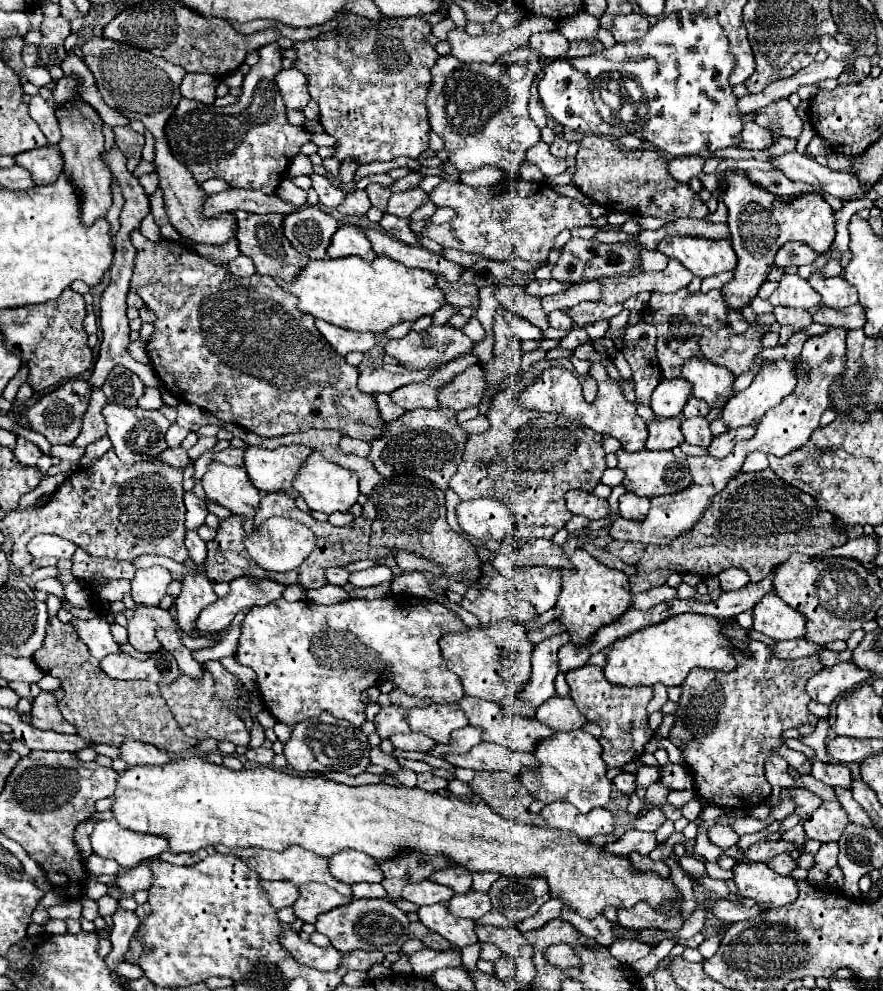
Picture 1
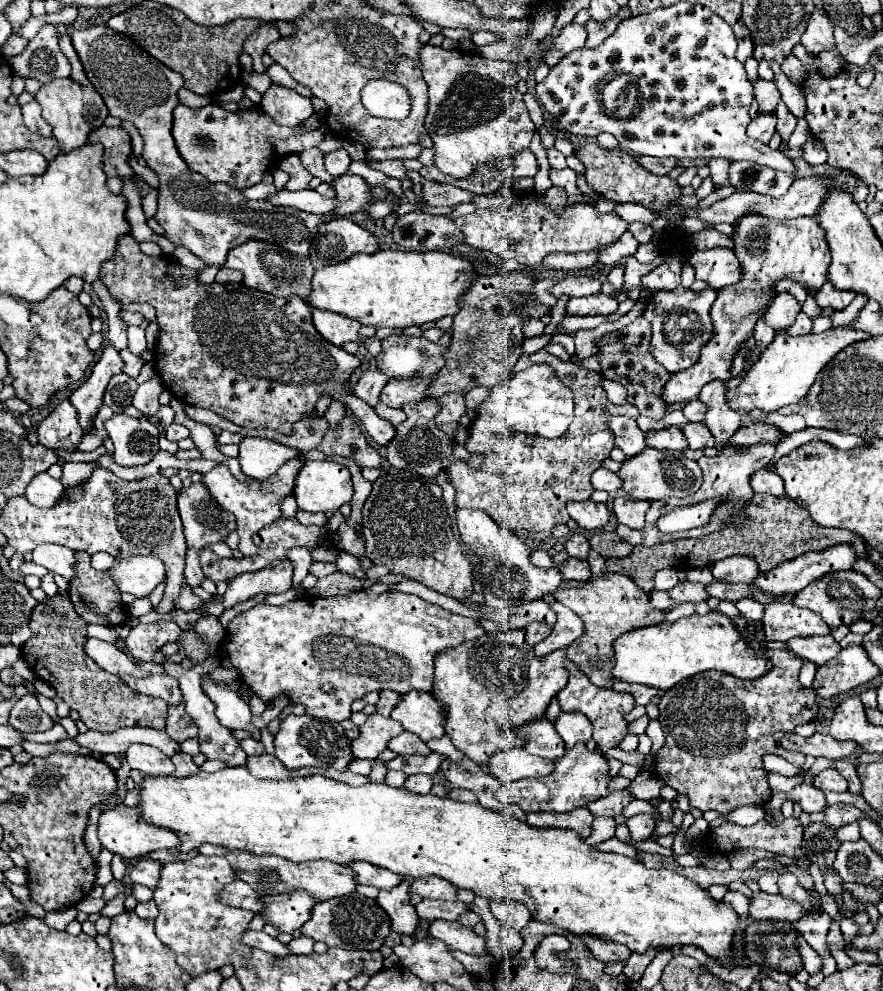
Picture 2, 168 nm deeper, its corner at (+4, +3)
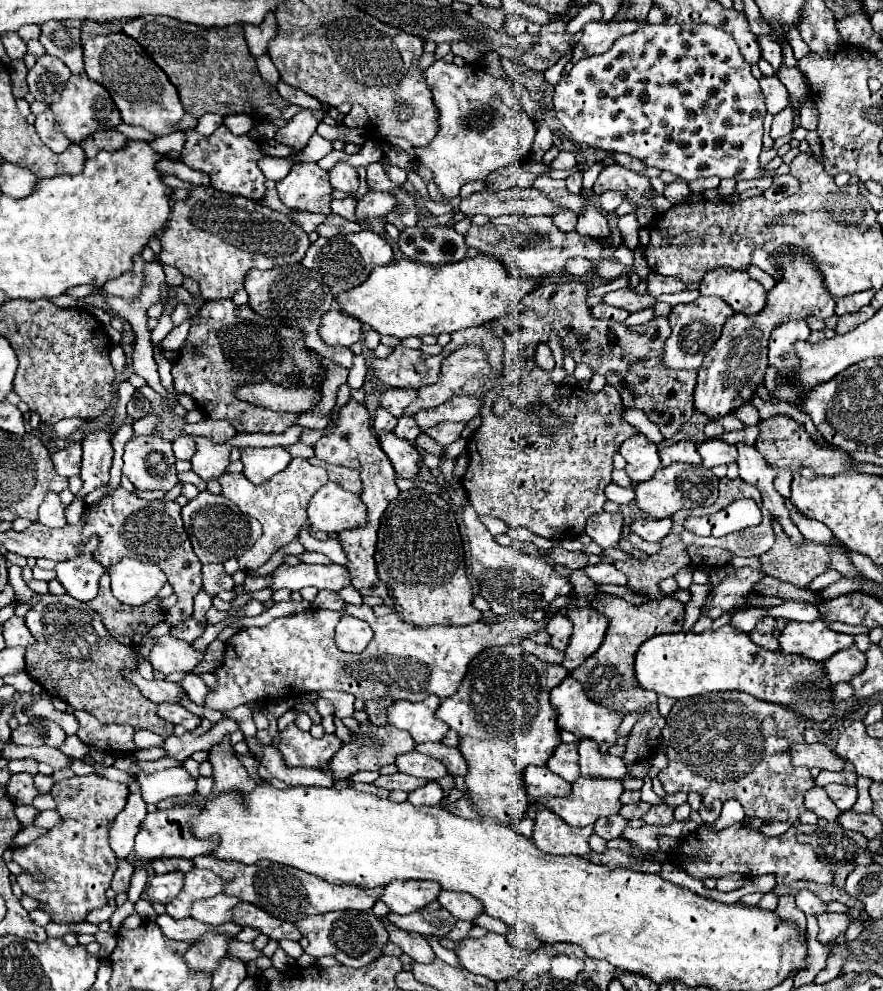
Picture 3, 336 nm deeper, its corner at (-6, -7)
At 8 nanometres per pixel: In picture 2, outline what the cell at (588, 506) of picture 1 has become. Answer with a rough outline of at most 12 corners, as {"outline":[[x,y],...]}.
{"outline":[[568,501],[568,515],[584,529],[604,527],[606,503]]}

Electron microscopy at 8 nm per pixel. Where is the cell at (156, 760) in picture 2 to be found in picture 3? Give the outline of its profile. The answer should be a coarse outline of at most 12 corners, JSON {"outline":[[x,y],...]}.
{"outline":[[184,767],[140,773],[142,799],[154,805],[166,797],[196,791]]}

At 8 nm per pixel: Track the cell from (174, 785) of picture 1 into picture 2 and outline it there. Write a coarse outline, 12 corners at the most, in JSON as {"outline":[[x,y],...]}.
{"outline":[[246,767],[144,777],[202,843],[436,875],[724,965],[730,905],[480,803]]}

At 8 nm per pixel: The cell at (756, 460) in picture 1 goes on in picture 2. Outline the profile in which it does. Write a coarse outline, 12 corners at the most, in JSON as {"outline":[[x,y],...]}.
{"outline":[[768,469],[752,475],[758,493],[784,495],[782,479]]}

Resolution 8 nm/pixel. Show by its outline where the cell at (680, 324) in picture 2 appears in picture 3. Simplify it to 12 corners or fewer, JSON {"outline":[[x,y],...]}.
{"outline":[[698,297],[670,313],[668,369],[700,369],[734,309]]}

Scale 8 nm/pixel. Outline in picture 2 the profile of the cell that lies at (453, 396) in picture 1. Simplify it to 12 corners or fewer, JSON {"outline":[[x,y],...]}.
{"outline":[[464,393],[438,397],[436,423],[458,421],[466,413]]}

